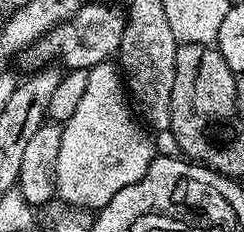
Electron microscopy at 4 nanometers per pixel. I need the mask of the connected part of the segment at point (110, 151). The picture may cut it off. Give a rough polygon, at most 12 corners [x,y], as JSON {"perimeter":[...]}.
{"perimeter":[[87,69],[54,192],[99,210],[154,159],[121,69]]}

